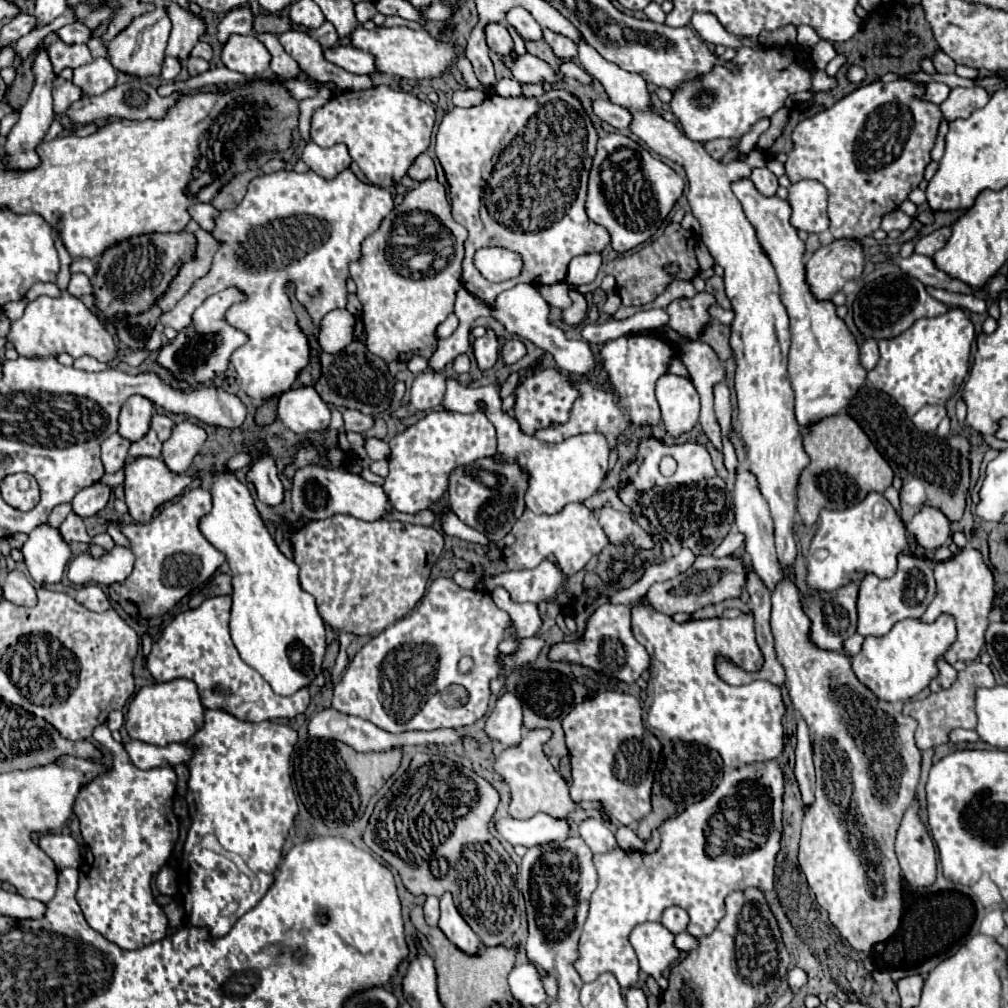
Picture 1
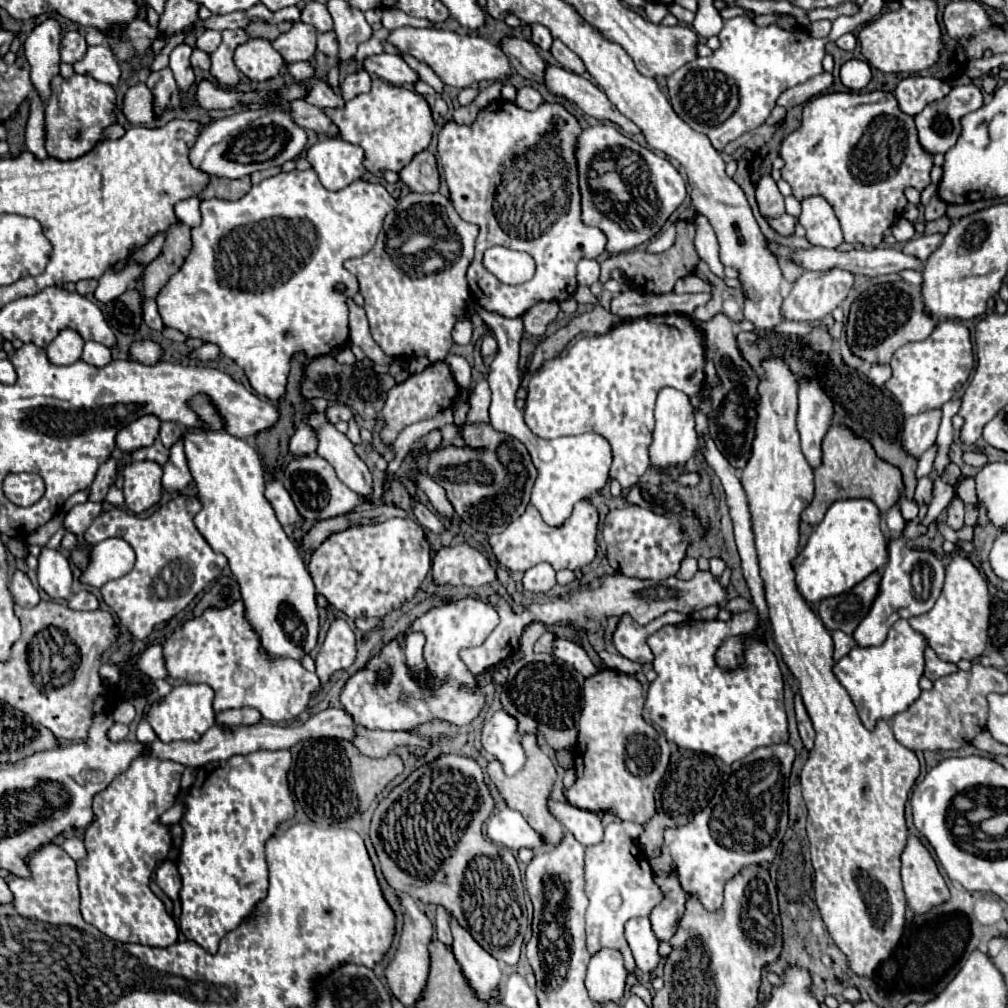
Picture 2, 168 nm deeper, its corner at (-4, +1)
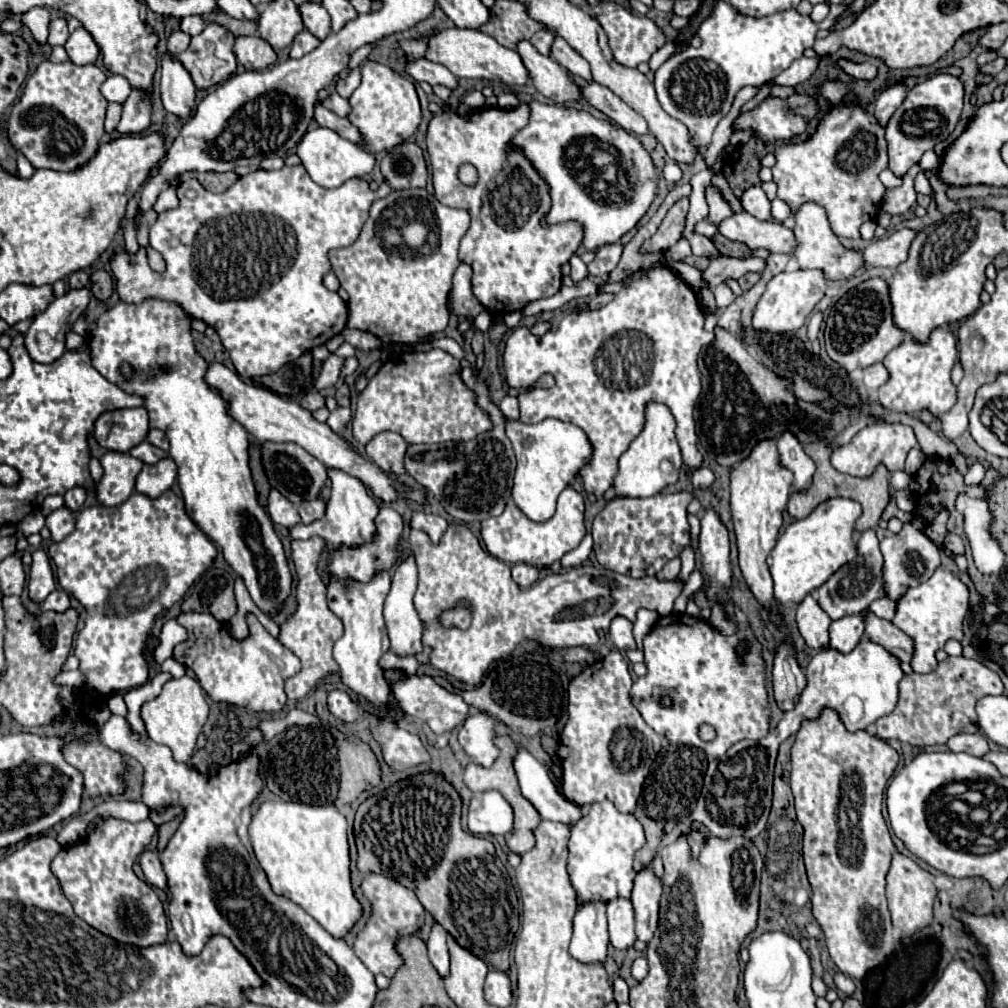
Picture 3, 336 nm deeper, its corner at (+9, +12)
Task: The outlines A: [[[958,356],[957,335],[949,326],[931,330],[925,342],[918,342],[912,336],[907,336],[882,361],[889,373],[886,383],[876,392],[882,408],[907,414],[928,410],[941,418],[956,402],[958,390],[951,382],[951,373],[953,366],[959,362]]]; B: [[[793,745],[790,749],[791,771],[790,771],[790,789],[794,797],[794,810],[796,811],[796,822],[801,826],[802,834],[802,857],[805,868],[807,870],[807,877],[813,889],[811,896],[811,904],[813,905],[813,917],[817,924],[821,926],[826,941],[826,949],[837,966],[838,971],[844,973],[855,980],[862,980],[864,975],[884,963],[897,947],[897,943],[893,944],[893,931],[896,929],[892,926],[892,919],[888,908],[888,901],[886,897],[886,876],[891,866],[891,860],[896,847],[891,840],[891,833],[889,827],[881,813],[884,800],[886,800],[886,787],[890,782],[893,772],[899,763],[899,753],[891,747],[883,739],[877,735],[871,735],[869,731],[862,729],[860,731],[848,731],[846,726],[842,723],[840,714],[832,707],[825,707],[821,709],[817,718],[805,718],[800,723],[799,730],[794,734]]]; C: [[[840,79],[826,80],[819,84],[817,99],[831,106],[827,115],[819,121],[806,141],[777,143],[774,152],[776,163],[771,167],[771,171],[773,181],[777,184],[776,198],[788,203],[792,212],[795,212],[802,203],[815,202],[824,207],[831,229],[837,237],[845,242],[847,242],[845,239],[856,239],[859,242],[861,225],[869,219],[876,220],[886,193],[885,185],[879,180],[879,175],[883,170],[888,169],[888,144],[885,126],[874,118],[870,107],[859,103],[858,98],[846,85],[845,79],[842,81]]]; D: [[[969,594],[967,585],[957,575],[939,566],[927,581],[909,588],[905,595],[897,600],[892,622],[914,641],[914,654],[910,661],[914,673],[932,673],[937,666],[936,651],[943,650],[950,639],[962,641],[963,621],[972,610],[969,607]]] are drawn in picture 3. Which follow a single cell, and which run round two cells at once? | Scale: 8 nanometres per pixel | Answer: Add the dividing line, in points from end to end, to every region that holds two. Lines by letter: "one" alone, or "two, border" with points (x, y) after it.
A: one
B: one
C: one
D: one

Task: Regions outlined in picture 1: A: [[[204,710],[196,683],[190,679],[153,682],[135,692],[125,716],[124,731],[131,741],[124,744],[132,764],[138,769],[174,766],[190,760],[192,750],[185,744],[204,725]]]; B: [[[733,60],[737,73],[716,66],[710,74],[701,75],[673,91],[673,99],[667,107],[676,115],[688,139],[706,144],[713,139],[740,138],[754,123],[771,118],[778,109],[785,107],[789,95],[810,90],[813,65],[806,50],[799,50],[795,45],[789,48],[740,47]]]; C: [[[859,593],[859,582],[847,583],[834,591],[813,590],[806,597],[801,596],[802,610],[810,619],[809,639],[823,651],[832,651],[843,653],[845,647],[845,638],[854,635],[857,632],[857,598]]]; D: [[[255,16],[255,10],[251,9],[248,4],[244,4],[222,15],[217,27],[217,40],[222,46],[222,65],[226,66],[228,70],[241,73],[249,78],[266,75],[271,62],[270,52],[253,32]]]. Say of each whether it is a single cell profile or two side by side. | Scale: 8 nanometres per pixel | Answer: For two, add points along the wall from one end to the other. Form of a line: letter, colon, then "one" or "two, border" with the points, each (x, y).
A: two, border (132, 740), (142, 740), (158, 746), (164, 746), (170, 742), (184, 743)
B: one
C: one
D: two, border (253, 33), (232, 33), (221, 44)

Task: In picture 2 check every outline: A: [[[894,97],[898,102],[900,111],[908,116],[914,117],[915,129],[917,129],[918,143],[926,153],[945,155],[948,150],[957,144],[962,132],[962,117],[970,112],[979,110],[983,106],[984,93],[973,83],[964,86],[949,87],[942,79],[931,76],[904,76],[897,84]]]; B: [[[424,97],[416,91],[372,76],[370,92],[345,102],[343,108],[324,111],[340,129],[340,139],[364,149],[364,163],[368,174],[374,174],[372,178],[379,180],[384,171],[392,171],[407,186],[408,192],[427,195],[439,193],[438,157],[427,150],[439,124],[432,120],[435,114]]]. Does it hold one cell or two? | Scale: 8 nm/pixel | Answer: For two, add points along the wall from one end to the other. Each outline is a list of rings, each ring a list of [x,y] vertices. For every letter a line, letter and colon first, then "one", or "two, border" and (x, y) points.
A: two, border (950, 88), (946, 95), (936, 101), (931, 101), (914, 117)
B: two, border (426, 150), (420, 151), (397, 173)

